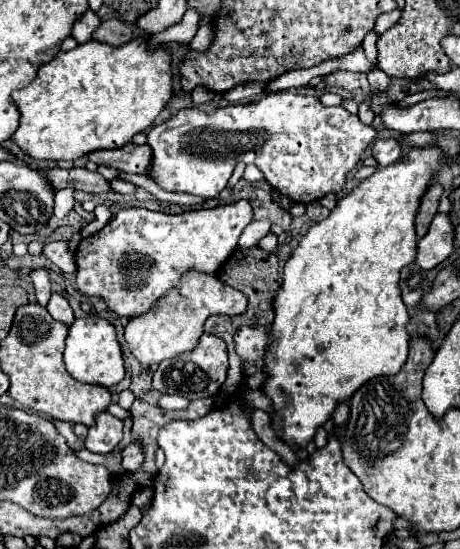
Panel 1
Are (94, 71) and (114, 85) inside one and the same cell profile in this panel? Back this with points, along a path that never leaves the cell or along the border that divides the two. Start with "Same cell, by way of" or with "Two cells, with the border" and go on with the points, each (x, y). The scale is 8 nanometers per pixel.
Same cell, by way of (105, 76)

